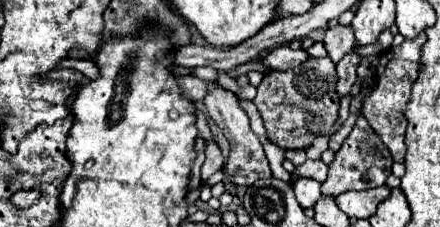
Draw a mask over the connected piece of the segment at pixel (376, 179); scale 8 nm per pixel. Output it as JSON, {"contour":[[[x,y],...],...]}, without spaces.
{"contour":[[[367,79],[361,85],[361,91],[351,99],[351,113],[357,113],[357,123],[353,127],[353,131],[349,133],[349,137],[345,139],[345,143],[341,145],[341,149],[335,153],[333,163],[329,165],[329,175],[321,187],[323,195],[341,195],[345,191],[363,191],[363,189],[371,189],[371,187],[379,187],[385,185],[387,177],[391,175],[391,153],[387,151],[387,147],[383,147],[383,141],[379,139],[379,135],[375,135],[375,131],[371,131],[371,125],[367,123],[367,119],[361,113],[361,105],[363,105],[363,97],[365,97],[365,87],[367,87]]]}

